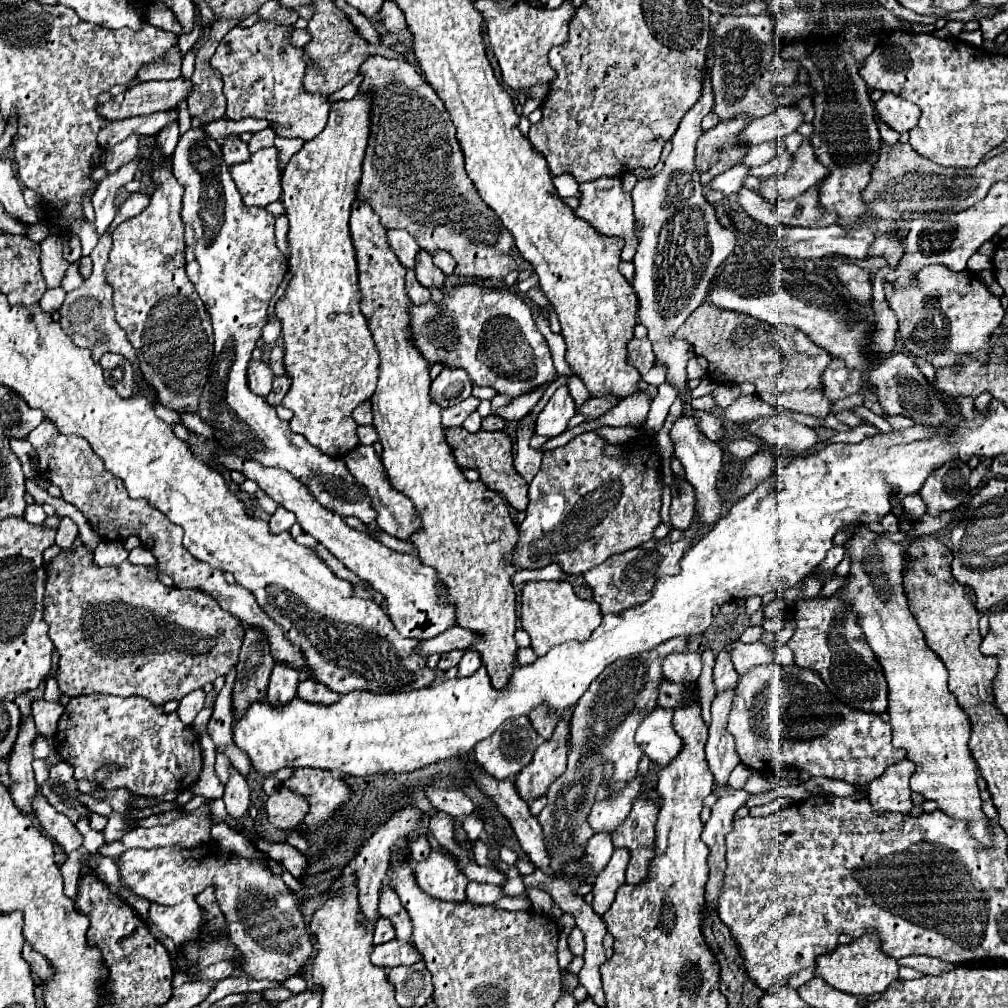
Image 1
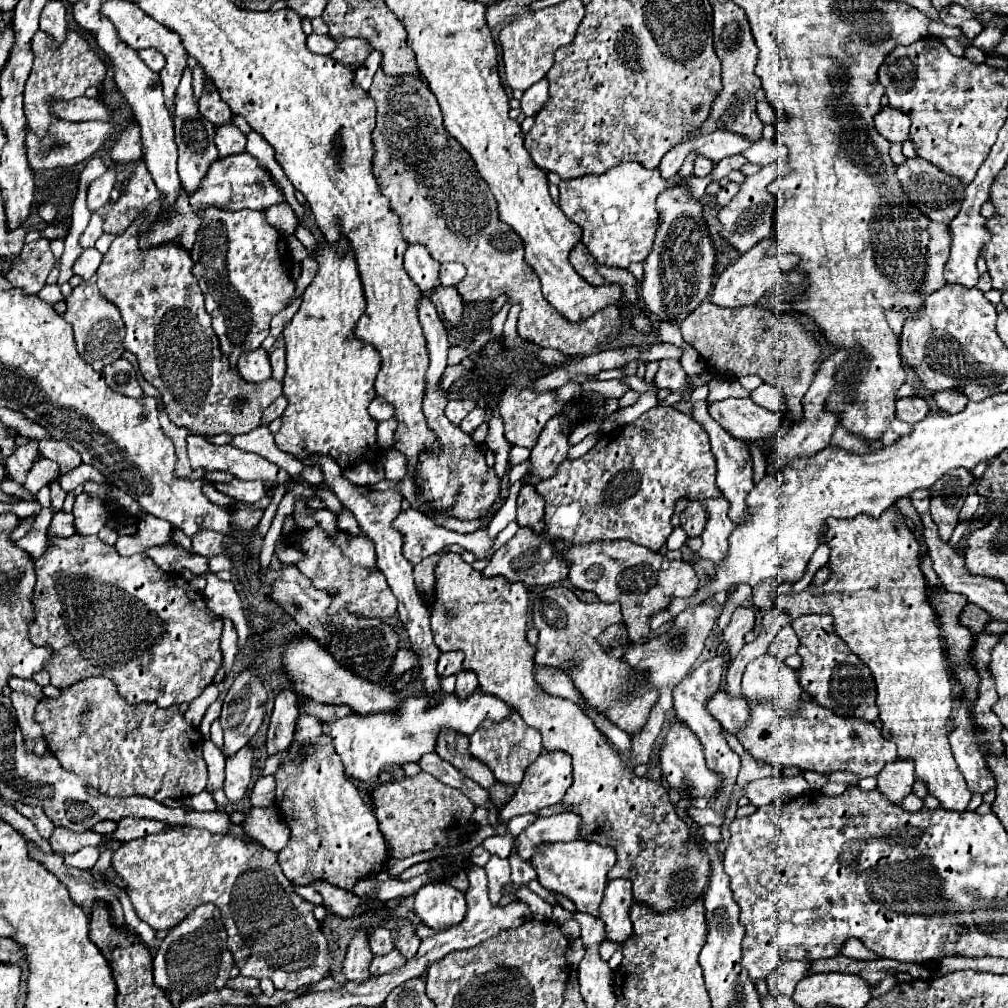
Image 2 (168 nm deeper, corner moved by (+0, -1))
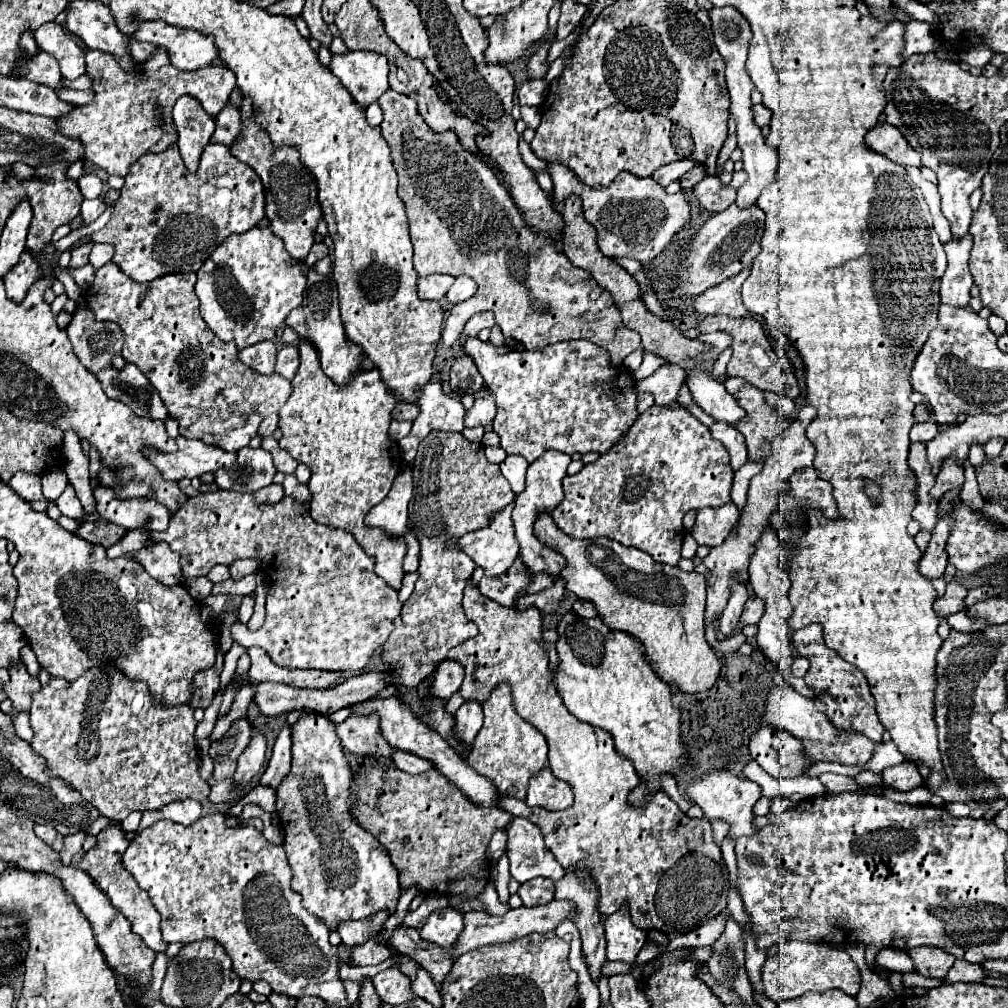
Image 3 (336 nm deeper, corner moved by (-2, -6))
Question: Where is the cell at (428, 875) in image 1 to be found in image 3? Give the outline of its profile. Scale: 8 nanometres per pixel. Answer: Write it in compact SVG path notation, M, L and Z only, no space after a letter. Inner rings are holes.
M439 908L431 912L421 926L419 934L423 940L439 944L443 948L451 948L457 940L457 934L463 930L463 914L457 908Z

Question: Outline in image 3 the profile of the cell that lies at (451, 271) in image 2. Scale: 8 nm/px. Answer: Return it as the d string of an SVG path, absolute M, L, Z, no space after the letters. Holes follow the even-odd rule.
M457 276L445 298L451 304L457 304L457 302L463 302L463 300L471 298L475 294L475 290L477 290L477 284L473 282L473 278L469 278L469 276Z

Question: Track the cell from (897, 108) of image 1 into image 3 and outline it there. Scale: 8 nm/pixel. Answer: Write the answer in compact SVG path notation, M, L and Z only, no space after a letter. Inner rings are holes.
M887 122L877 124L873 130L867 132L865 144L901 166L921 166L921 156L907 144L903 134Z

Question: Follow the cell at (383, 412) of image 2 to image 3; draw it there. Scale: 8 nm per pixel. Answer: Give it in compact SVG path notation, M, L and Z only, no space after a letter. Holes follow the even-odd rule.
M399 402L391 412L393 420L399 420L399 422L401 420L413 420L413 418L417 418L417 414L419 414L419 406L415 406L411 402Z

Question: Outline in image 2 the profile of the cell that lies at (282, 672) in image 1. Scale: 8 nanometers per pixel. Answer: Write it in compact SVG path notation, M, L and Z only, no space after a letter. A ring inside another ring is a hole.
M281 691L275 699L275 709L273 709L271 725L267 733L267 753L269 755L289 749L293 741L297 717L299 717L297 695L293 691Z

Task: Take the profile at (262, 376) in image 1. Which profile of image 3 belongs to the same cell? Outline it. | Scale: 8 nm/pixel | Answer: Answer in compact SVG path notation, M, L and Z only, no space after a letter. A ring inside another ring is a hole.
M261 342L239 352L239 360L245 366L265 376L275 372L275 356L277 356L277 348L273 342Z

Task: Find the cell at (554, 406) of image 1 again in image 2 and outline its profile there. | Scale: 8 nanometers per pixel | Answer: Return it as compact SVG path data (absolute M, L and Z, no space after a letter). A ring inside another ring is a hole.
M557 415L545 425L537 445L531 449L531 457L529 457L531 465L527 469L525 483L537 485L539 481L553 477L557 467L567 459L569 437L563 435L567 425L569 421L565 415Z

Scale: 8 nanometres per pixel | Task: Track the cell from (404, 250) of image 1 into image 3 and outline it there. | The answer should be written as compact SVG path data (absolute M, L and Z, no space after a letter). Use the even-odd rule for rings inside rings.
M429 274L427 278L417 280L417 294L423 300L441 300L447 294L453 280L455 278L449 274Z

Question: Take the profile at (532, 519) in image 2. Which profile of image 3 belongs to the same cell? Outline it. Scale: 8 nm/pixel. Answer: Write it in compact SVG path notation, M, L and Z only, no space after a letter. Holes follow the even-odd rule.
M541 512L533 530L541 544L557 550L565 558L565 568L561 576L565 580L565 588L579 598L591 600L599 616L605 618L607 626L621 628L635 636L645 646L645 658L651 668L665 680L675 682L677 688L685 694L695 694L711 688L719 676L719 660L711 646L705 640L705 626L703 626L703 612L705 612L705 590L707 580L699 572L683 572L677 566L667 566L655 562L647 552L641 552L633 546L623 546L621 542L609 538L593 538L593 540L575 540L563 534L561 528L553 522L551 514Z

